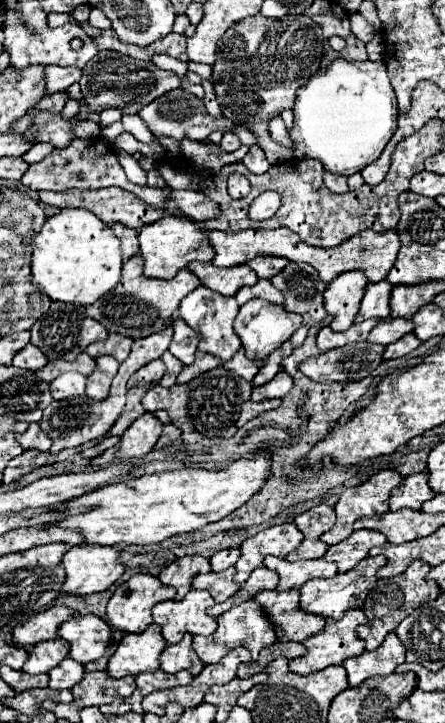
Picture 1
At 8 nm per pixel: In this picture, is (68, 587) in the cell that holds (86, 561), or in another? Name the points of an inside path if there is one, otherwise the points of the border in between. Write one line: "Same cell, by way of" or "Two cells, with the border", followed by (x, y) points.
Same cell, by way of (79, 574)

